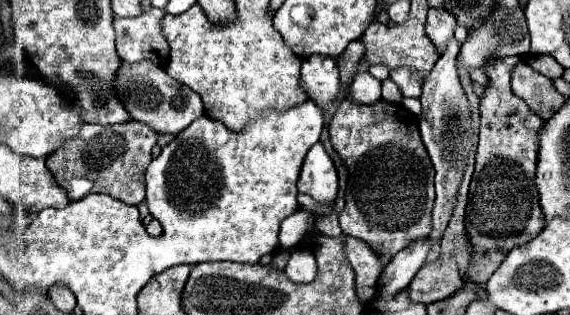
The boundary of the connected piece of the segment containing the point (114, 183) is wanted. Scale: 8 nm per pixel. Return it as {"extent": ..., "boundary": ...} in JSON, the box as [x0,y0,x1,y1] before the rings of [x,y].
{"extent":[46,121,158,205],"boundary":[[[126,121],[120,125],[90,125],[84,123],[76,139],[60,145],[48,159],[46,167],[52,171],[56,181],[66,189],[72,189],[72,179],[92,181],[94,193],[106,193],[128,205],[144,201],[146,185],[144,173],[152,161],[152,147],[158,141],[158,133],[140,121]]]}

